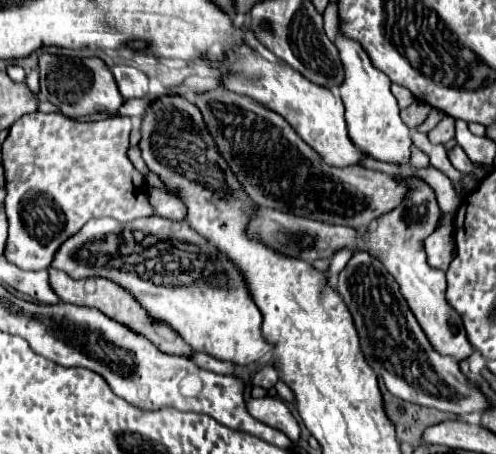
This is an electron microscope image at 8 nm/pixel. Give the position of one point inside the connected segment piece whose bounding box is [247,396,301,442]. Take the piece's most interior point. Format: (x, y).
(272, 411)

